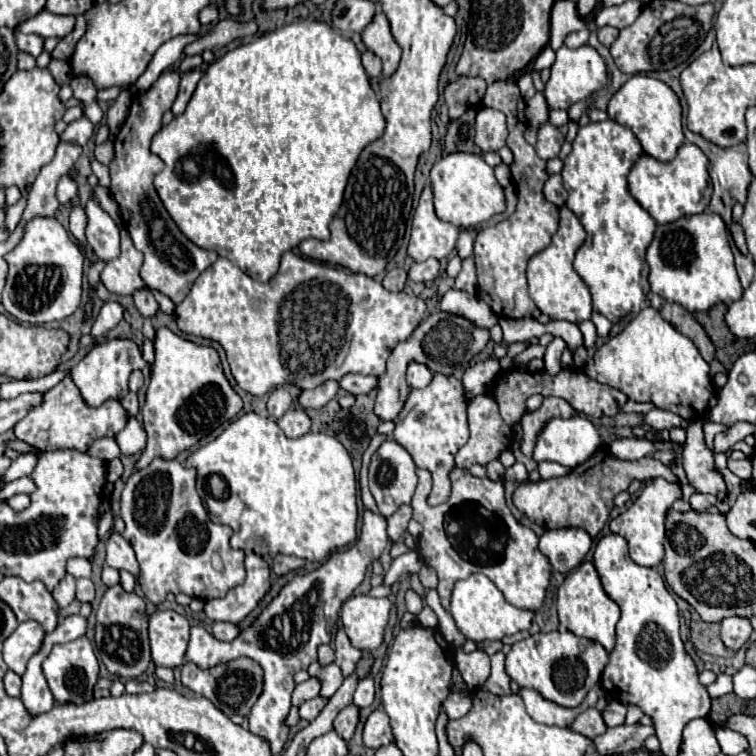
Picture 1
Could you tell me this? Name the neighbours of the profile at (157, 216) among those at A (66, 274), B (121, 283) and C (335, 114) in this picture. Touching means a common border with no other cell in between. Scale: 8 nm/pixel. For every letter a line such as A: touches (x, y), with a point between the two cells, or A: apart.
A: apart
B: touches (141, 255)
C: touches (164, 205)

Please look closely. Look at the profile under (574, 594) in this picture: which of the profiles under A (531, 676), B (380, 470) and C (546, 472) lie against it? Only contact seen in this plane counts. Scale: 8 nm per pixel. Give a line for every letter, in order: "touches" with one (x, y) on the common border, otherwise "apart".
A: touches (586, 638)
B: apart
C: apart

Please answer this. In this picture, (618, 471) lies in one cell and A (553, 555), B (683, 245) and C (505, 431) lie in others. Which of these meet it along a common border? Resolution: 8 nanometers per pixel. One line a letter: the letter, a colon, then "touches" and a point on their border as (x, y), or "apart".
A: touches (575, 527)
B: apart
C: apart

